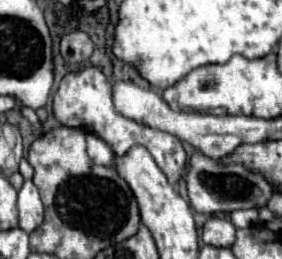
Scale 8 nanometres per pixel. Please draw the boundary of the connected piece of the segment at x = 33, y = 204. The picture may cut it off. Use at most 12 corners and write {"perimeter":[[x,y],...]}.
{"perimeter":[[26,180],[18,192],[20,228],[36,230],[44,220],[38,188]]}

